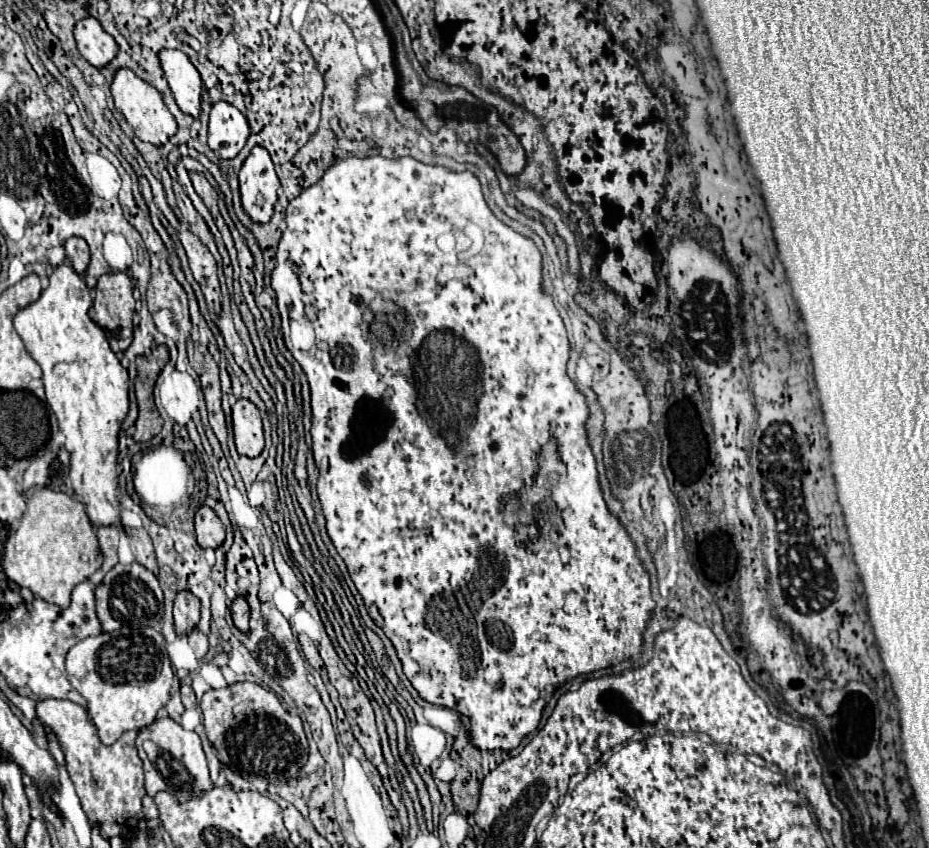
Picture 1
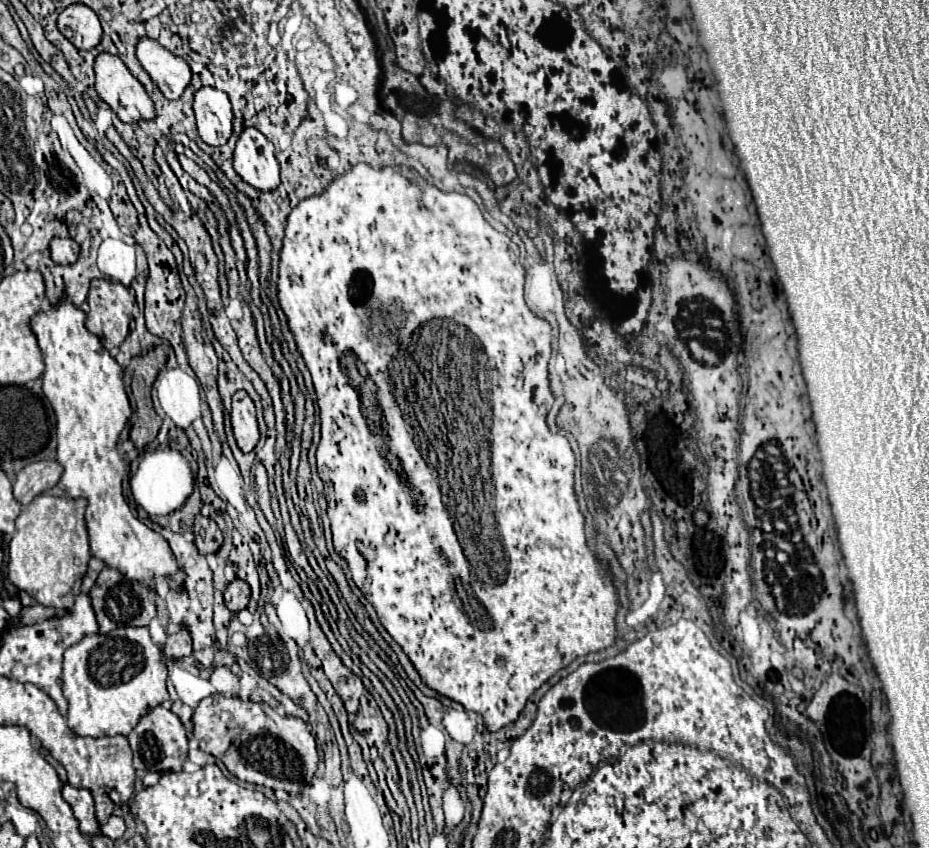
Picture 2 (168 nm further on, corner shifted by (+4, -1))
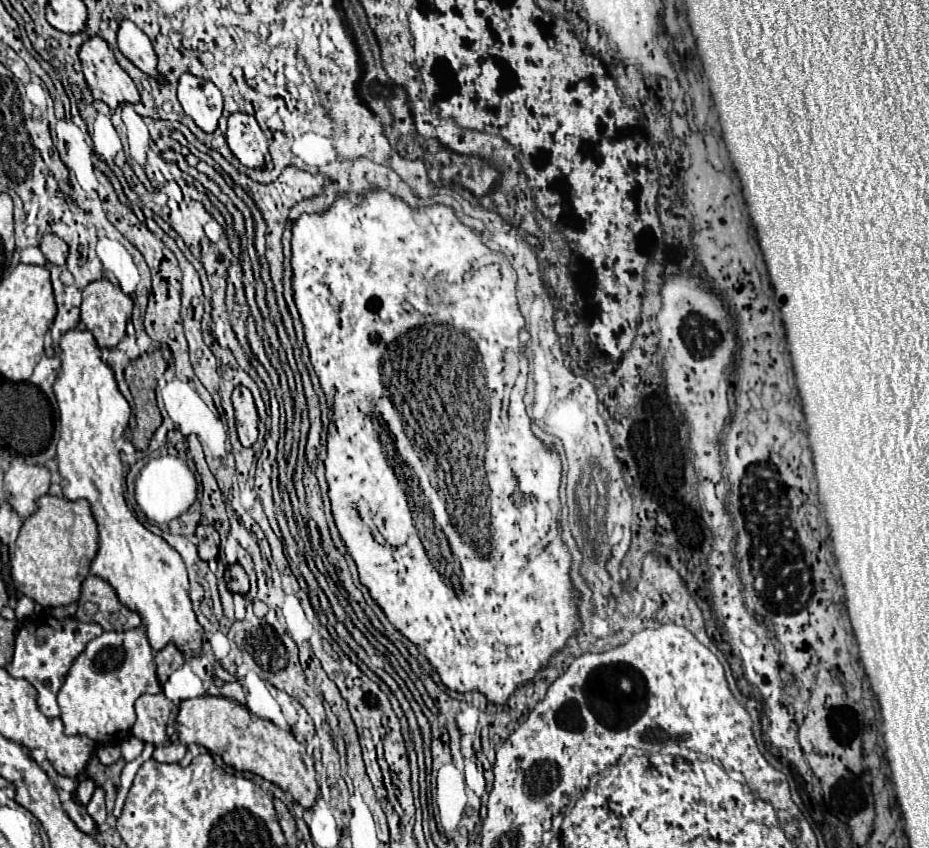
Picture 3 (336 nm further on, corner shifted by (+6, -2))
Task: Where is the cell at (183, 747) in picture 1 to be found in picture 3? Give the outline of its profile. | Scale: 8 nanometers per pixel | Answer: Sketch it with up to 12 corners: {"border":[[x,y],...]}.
{"border":[[163,695],[135,701],[131,733],[145,745],[167,747],[173,703]]}

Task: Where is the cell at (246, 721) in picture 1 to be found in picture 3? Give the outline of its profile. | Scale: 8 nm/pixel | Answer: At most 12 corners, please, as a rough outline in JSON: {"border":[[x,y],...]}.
{"border":[[225,697],[181,701],[181,743],[201,745],[315,803],[307,745]]}

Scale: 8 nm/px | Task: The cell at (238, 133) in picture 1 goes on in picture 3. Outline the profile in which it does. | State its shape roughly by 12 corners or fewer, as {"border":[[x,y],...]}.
{"border":[[185,73],[177,97],[199,129],[215,133],[223,95],[211,81]]}

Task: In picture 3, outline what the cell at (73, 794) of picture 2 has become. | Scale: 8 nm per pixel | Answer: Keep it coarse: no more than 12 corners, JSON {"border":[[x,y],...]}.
{"border":[[89,779],[77,785],[73,799],[87,805],[95,785]]}

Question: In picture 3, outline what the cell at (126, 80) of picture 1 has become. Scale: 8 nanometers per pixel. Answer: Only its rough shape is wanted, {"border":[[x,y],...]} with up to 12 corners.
{"border":[[101,37],[79,59],[93,97],[111,111],[141,101]]}

